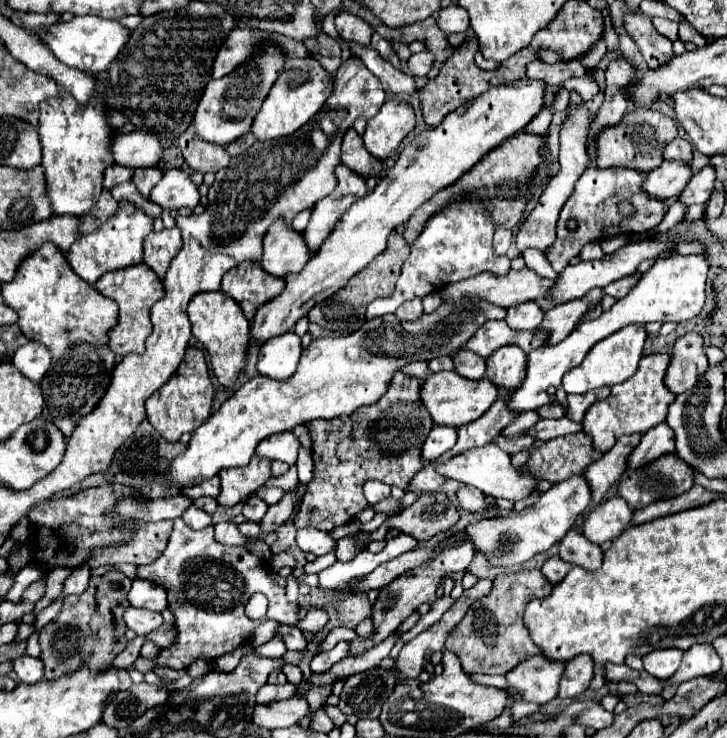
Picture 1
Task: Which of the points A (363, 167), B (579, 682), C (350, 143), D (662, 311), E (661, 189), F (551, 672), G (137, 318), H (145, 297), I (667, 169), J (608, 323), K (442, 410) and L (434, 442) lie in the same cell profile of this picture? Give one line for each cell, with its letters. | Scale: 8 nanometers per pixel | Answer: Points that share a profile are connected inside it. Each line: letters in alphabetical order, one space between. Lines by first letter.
A C
B
D J
E I
F
G H
K
L

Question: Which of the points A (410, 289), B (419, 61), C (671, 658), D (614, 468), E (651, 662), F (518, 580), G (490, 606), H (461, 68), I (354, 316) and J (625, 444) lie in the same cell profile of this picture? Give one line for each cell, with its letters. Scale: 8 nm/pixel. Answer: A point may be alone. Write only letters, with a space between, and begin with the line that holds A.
A
B
C E
D J
F G
H
I

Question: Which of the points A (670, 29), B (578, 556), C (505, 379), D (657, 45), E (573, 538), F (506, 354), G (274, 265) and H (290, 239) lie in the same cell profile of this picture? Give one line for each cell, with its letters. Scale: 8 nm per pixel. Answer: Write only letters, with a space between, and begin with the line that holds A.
A
B E
C F
D
G H

